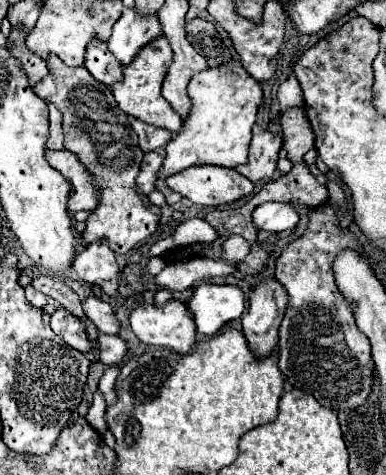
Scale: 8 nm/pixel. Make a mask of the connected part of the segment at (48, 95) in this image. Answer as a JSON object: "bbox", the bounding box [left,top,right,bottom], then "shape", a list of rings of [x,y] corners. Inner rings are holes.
{"bbox":[33,56,159,254],"shape":[[[57,56],[49,58],[49,74],[33,88],[33,92],[45,102],[57,104],[63,116],[65,130],[65,148],[75,152],[81,162],[95,176],[97,186],[101,188],[101,202],[87,218],[87,228],[83,232],[81,244],[91,244],[99,238],[109,238],[113,252],[125,254],[137,242],[155,232],[159,224],[159,208],[145,206],[143,196],[137,192],[135,178],[143,160],[143,150],[137,144],[137,134],[129,124],[107,122],[99,118],[99,110],[117,110],[117,102],[105,84],[99,84],[89,76],[85,66],[65,66]]]}

